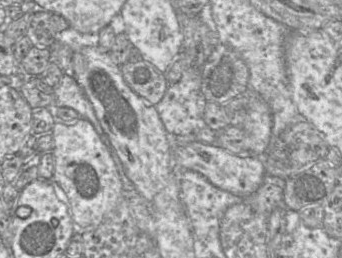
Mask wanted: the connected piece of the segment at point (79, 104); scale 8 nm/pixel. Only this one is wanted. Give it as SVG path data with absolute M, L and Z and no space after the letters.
M63 75L60 82L54 86L53 94L55 97L53 107L69 107L74 109L81 117L87 119L93 125L95 131L101 138L102 142L108 148L112 159L117 167L118 173L120 175L123 190L126 194L134 194L135 188L132 181L127 177L122 162L111 144L108 136L103 131L96 115L94 109L83 92L82 88L78 85L76 80L72 76Z

